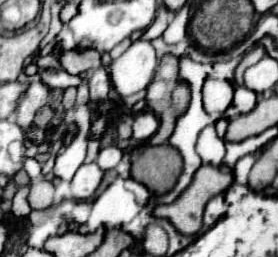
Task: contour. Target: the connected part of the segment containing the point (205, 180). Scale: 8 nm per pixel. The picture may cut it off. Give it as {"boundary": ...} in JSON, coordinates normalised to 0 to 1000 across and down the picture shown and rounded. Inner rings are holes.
{"boundary":[[[723,642],[680,728],[608,798],[558,798],[550,844],[608,852],[615,875],[658,914],[709,914],[723,899],[730,813],[745,782],[802,751],[838,712],[831,658]]]}

